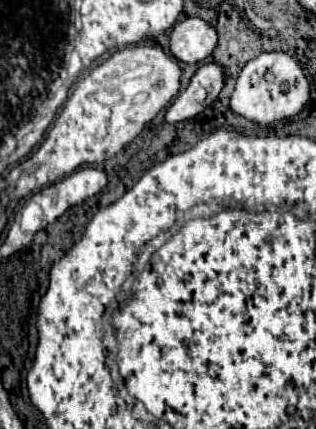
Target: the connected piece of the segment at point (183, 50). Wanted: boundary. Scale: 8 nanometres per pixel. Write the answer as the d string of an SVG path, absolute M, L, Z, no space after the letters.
M185 17L169 35L169 49L183 63L199 63L217 45L217 31L199 17Z

